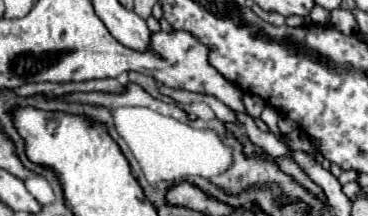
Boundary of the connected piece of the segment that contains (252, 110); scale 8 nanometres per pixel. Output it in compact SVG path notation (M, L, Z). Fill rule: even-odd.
M245 94L243 102L247 114L253 116L253 118L257 118L257 116L263 112L263 108L267 106L267 104L263 102L263 98L259 98L259 96L255 96L255 94Z

